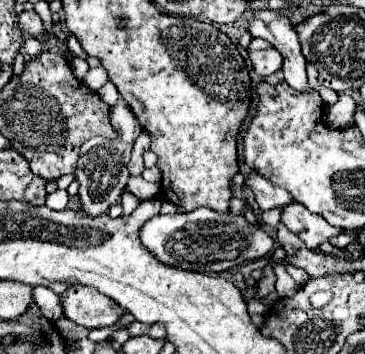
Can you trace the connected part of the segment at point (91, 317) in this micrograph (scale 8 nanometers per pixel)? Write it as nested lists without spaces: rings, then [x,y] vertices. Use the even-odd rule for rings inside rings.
[[[75,284],[75,288],[67,288],[67,296],[63,296],[63,312],[69,320],[93,330],[99,326],[115,326],[119,318],[125,314],[119,304],[111,298],[95,292],[95,288],[87,288]]]

